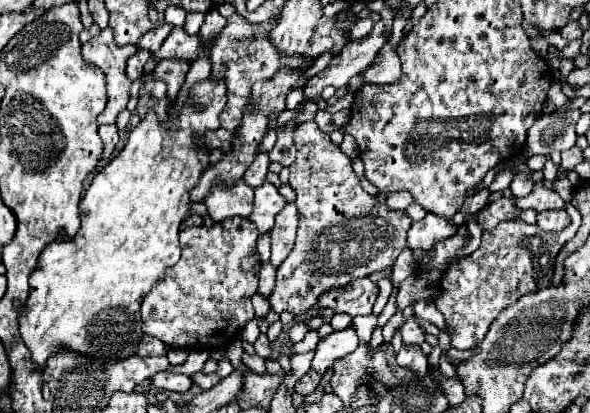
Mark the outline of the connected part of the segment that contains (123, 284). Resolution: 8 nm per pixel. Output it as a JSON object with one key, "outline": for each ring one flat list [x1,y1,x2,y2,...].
{"outline":[[210,77,210,79,204,79,196,85,192,85,192,89,188,93,188,99,186,99,184,107,180,109,178,117,168,117,168,123,160,123,158,117,154,115,154,111,148,111,148,113,152,113,152,117,146,113,146,117,138,123,138,127,130,133,130,139,128,139,126,147,118,153,118,157,114,157,94,177,94,181,90,183,86,195,80,201,82,227,78,231,78,235,72,241,60,239,60,241,50,243,38,259,38,269,30,275,30,297,26,301,26,307,20,313,20,335,22,335,22,341,26,343,26,347,32,351,32,361,34,363,44,367,48,357,56,355,56,351,60,351,60,349,74,349,74,351,80,351,80,353,84,353,88,357,94,357,94,359,126,359,136,351,136,345,140,343,140,337,142,337,142,331,140,331,140,325,142,325,142,321,140,321,140,301,156,285,156,281,164,277,164,271,180,259,178,233,180,233,182,221,188,219,188,215,190,215,190,207,192,207,190,191,196,187,196,183,198,183,202,171,206,169,206,165,210,165,210,159,208,159,210,151,206,149,206,137,204,135,206,135,206,131,212,131,212,129,220,127,218,115,222,113,224,105,226,105,226,83,224,81,218,81,218,79]]}

